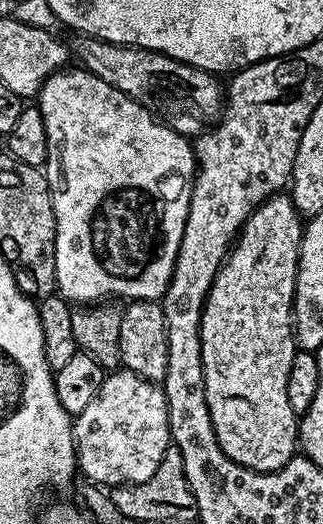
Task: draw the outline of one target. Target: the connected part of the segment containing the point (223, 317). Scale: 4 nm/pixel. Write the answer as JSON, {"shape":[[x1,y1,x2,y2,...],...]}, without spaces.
{"shape":[[279,194,270,196,244,222,242,231,234,247,226,256,226,261,220,266,216,278,206,295,202,307,202,321,200,322,200,346,202,347,202,365,204,366,204,390,208,398,208,414,212,414,212,426,216,430,216,442,220,442,220,450,228,454,232,462,257,472,275,472,280,470,294,455,299,447,298,422,299,417,294,415,291,404,288,402,288,370,292,370,292,358,296,351,294,342,294,287,296,274,300,270,302,255,302,233,304,231,303,217,299,216,296,206,291,202,289,195]]}

